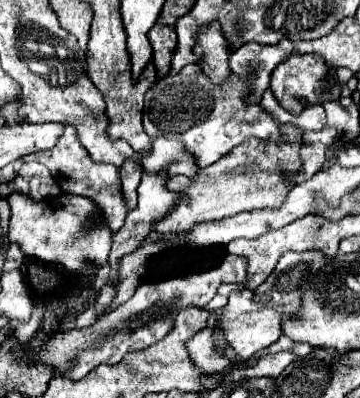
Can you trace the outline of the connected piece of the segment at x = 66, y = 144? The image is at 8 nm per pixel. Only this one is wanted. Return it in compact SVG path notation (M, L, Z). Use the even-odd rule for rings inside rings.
M66 125L66 133L62 135L62 141L58 141L58 145L54 149L42 151L32 155L32 159L44 163L48 167L48 171L52 173L52 177L62 185L64 193L76 193L76 195L88 195L96 205L100 205L104 217L106 217L106 225L112 233L116 233L118 227L122 227L122 221L128 213L124 199L122 199L122 191L120 191L120 175L118 175L118 167L110 165L110 163L100 163L94 161L88 151L82 147L82 143L78 141L76 135L76 127L74 125Z

